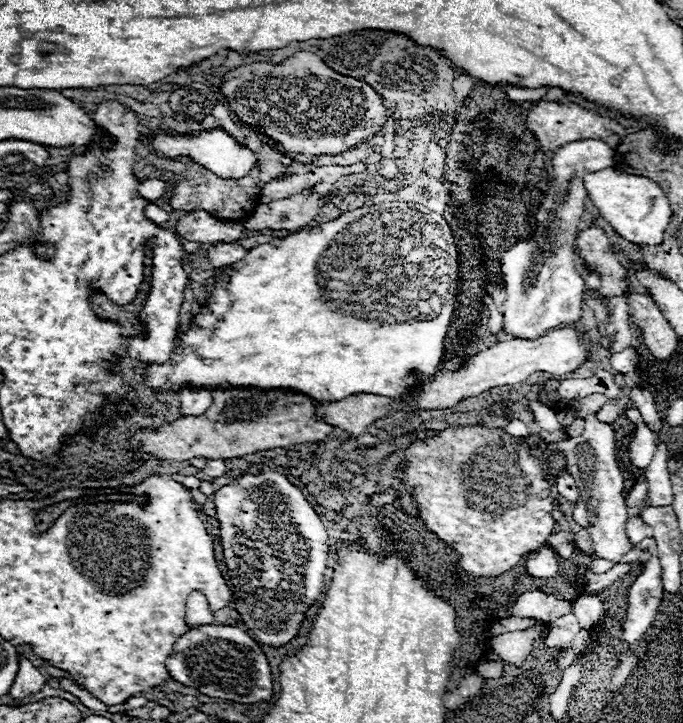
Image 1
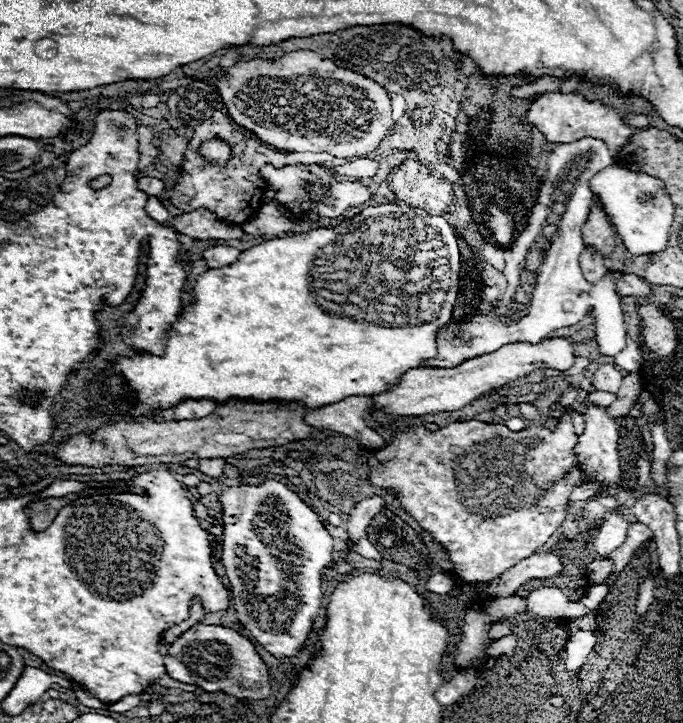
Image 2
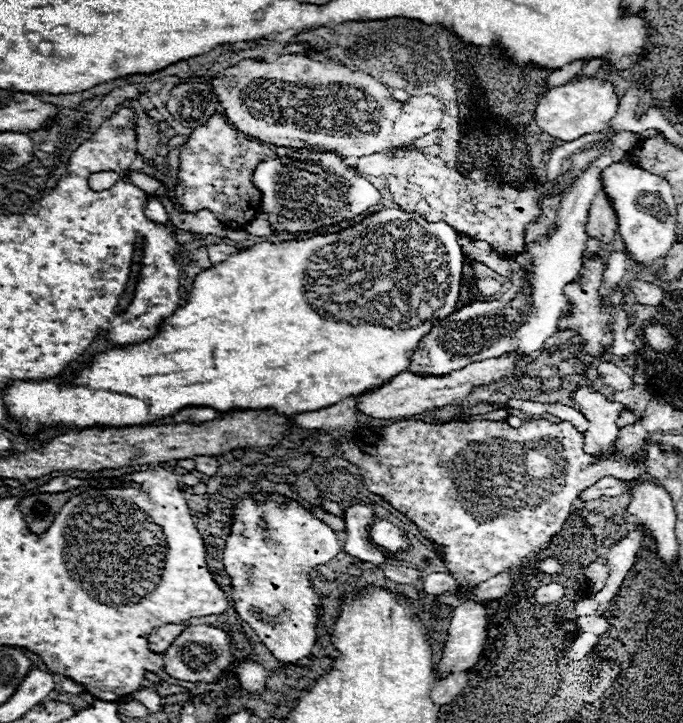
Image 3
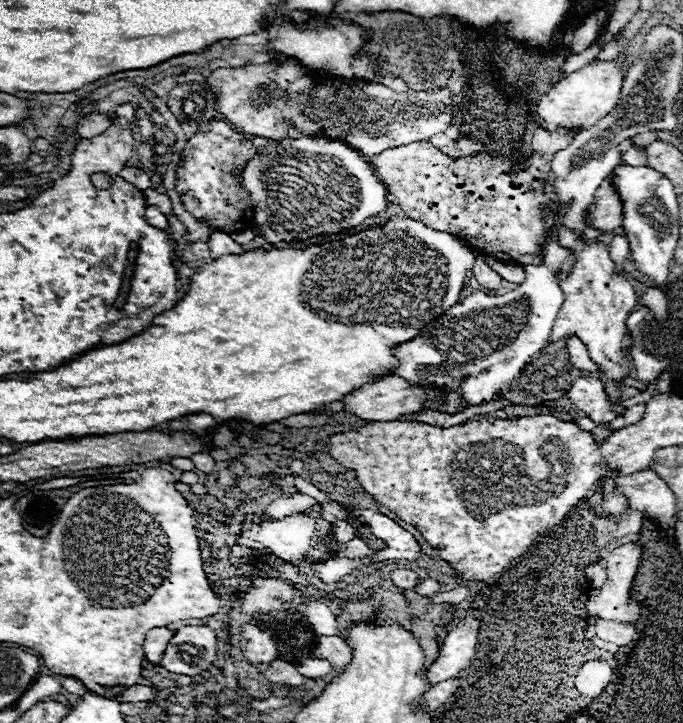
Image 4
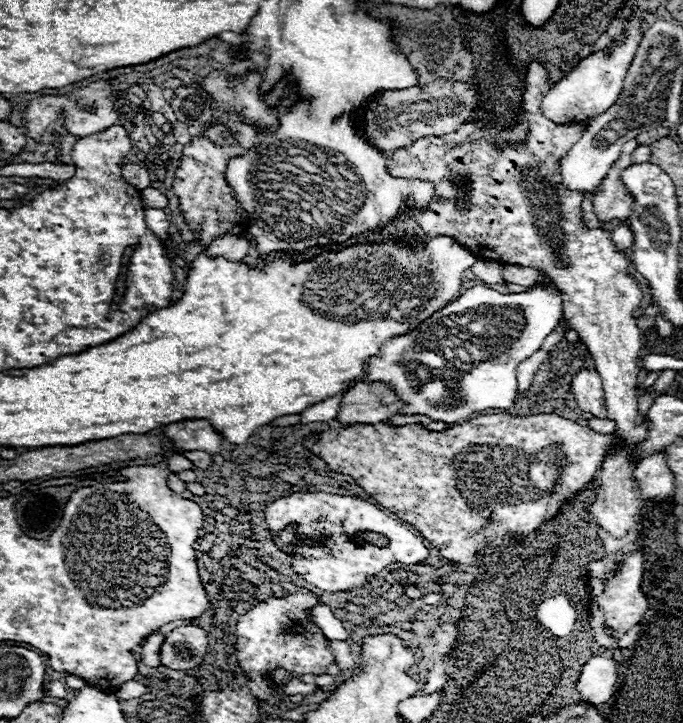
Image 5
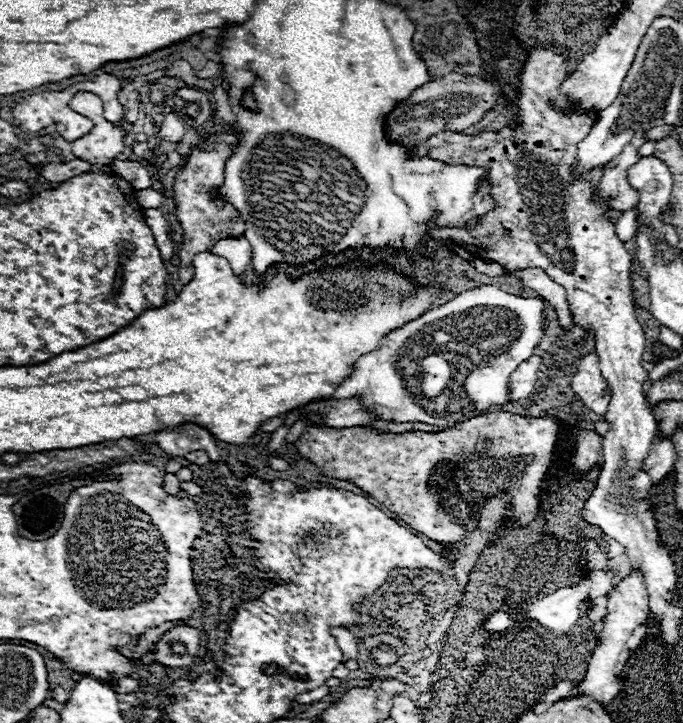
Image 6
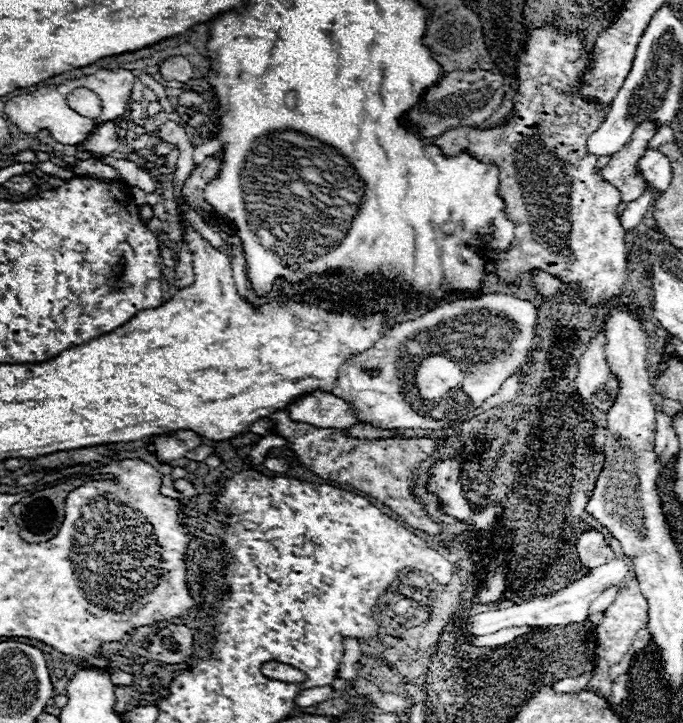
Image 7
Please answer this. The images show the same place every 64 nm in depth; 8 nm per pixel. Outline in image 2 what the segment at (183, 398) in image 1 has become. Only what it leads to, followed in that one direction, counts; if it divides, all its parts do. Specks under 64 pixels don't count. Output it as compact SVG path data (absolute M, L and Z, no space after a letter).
M186 400L174 408L176 420L198 420L206 418L216 410L214 402L204 402L204 400Z

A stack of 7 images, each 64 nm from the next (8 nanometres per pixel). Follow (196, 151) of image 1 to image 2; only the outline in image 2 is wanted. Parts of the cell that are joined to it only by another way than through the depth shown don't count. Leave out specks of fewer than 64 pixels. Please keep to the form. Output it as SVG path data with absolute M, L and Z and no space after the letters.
M218 140L206 142L206 144L200 148L200 152L202 152L206 158L214 160L216 164L220 164L220 166L230 158L230 146L226 146L226 144L218 142Z

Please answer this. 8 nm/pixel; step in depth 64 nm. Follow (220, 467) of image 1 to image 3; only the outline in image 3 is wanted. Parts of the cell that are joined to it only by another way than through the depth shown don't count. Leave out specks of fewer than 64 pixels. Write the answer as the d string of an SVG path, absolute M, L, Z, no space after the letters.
M198 456L192 460L196 462L196 470L200 470L206 476L214 476L218 472L218 460L214 456Z

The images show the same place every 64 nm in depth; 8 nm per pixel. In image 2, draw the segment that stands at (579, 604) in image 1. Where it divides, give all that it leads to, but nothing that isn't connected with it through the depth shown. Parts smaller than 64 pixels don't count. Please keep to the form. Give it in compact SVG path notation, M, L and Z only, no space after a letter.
M592 586L592 588L588 588L586 596L580 602L586 604L588 608L592 608L592 610L598 610L604 594L606 594L606 586Z

